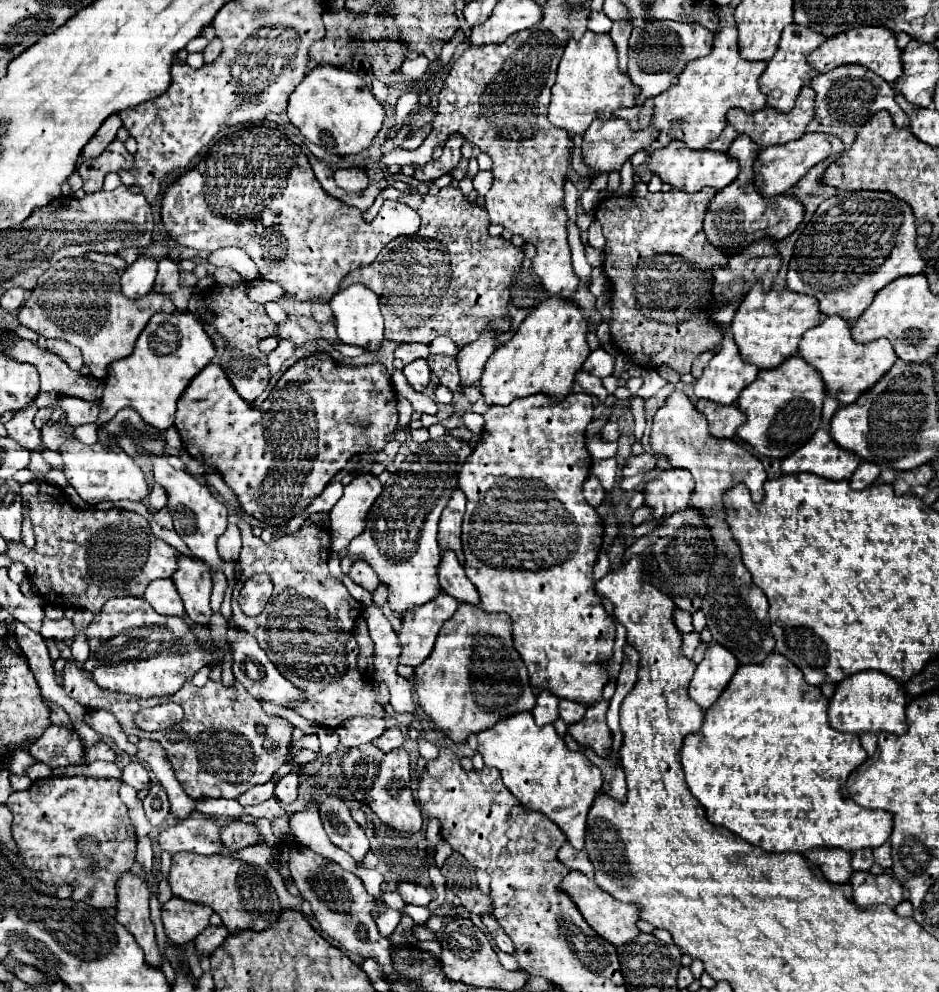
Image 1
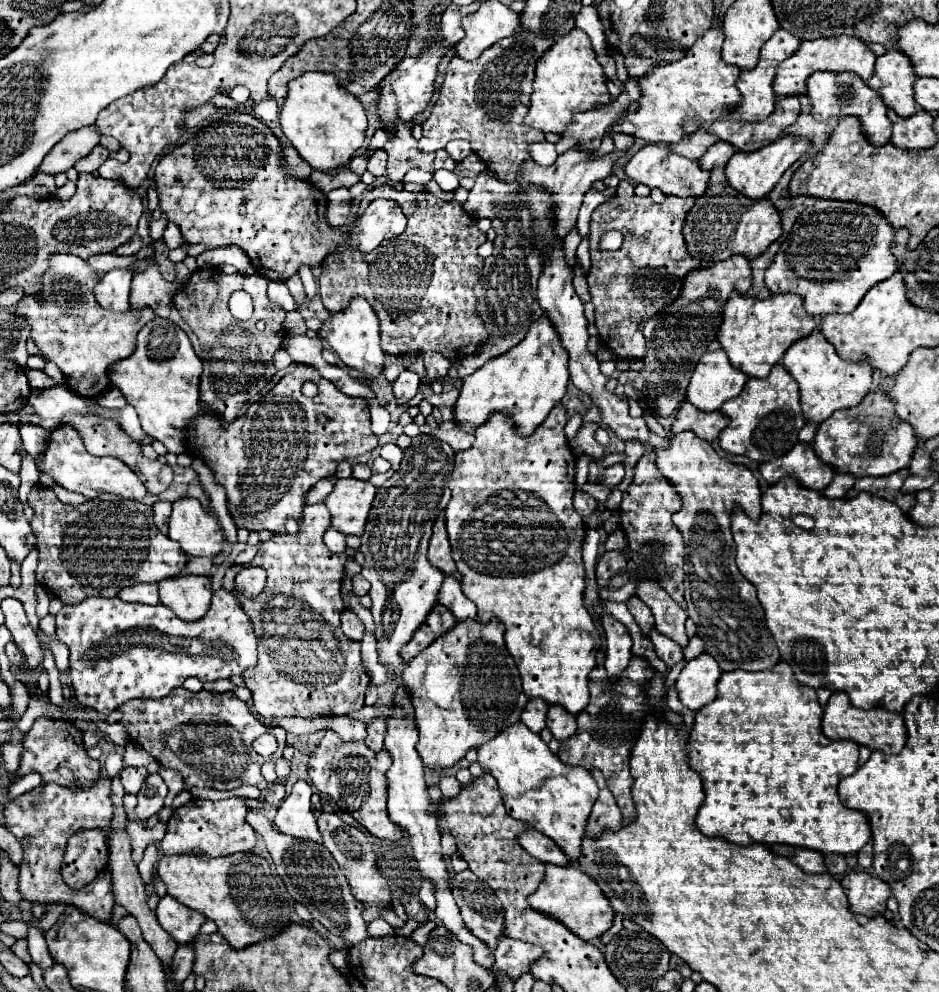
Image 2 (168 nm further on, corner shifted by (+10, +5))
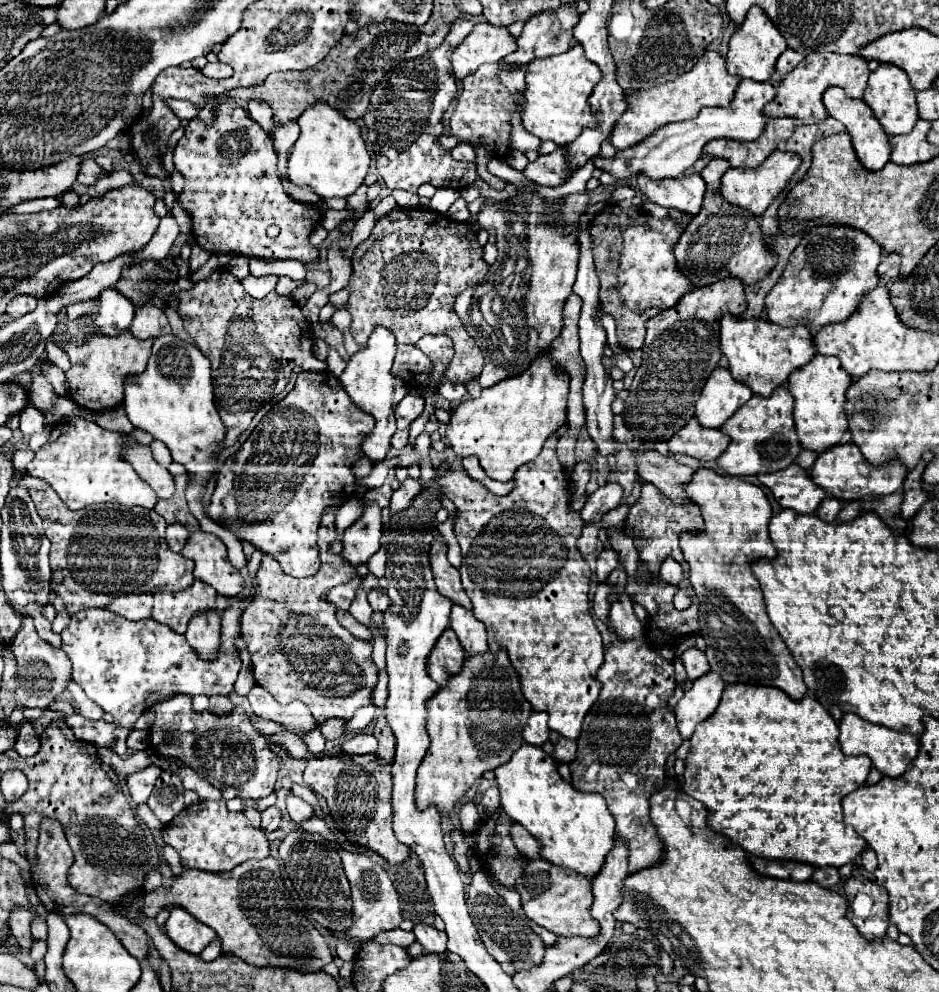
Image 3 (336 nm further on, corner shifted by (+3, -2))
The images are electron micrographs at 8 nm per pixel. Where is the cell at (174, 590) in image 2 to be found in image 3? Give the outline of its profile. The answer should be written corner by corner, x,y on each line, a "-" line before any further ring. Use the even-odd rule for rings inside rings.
215,609
199,611
195,617
191,617
185,637
189,645
205,659
205,657
215,657
217,647
219,647
219,627
221,619

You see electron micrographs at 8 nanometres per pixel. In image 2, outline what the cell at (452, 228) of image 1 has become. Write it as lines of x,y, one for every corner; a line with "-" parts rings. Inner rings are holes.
380,184
368,190
362,202
358,204
356,214
362,216
362,212
374,198
390,198
398,202
404,216
408,218
408,226
400,236
386,240
384,244
380,244
380,248
374,248
368,254
352,250
348,244
340,244
336,252
326,256
326,260
322,262
322,276
318,280
322,304
330,314
336,314
342,312
352,298
356,296
366,298
368,304
374,306
374,312
380,318
382,350
386,354
404,356
404,354
440,352
450,362
474,354
478,346
488,338
484,322
476,314
476,296
472,292
472,286
482,276
482,256
478,254
478,246
486,242
486,234
482,234
476,228
476,220
470,218
456,200
442,202
432,198
432,194
428,192
418,192
418,194
404,190
396,192
390,184

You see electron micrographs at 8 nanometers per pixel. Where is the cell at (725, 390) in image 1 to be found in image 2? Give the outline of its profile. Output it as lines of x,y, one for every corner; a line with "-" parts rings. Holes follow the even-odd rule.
724,350
706,352
706,354
700,358
700,362
698,362
694,374
692,374
692,380
690,380
688,396
686,396
686,398
688,398
688,402
692,402
692,404
694,404
698,410
702,410
702,412
716,412
716,410
720,410
720,406
722,406
726,400
736,398
736,396
742,392
746,380
748,380
748,378
746,378
742,372
738,372
736,368
732,368
732,364
728,362
728,356
726,356

